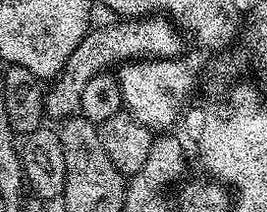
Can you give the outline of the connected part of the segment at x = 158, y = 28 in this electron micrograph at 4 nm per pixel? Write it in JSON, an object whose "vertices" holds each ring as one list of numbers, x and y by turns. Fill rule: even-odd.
{"vertices":[[140,16,112,21,116,22,108,22,97,30,96,27,89,29,82,44,78,44,78,48,70,52,62,72,51,79,44,92,44,113,49,119,63,120,73,117,80,109,86,80,90,80,90,76,107,71,116,61,123,64,142,58,180,58,183,55,185,39,176,23,167,16]]}

